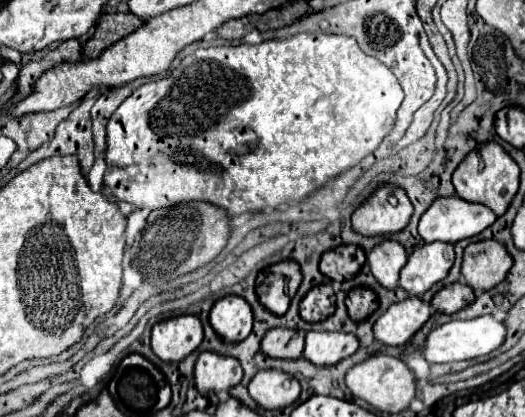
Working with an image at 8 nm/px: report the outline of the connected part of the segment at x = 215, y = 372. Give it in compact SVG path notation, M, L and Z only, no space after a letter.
M203 352L195 364L195 388L201 394L223 392L237 386L243 378L243 370L235 358Z

